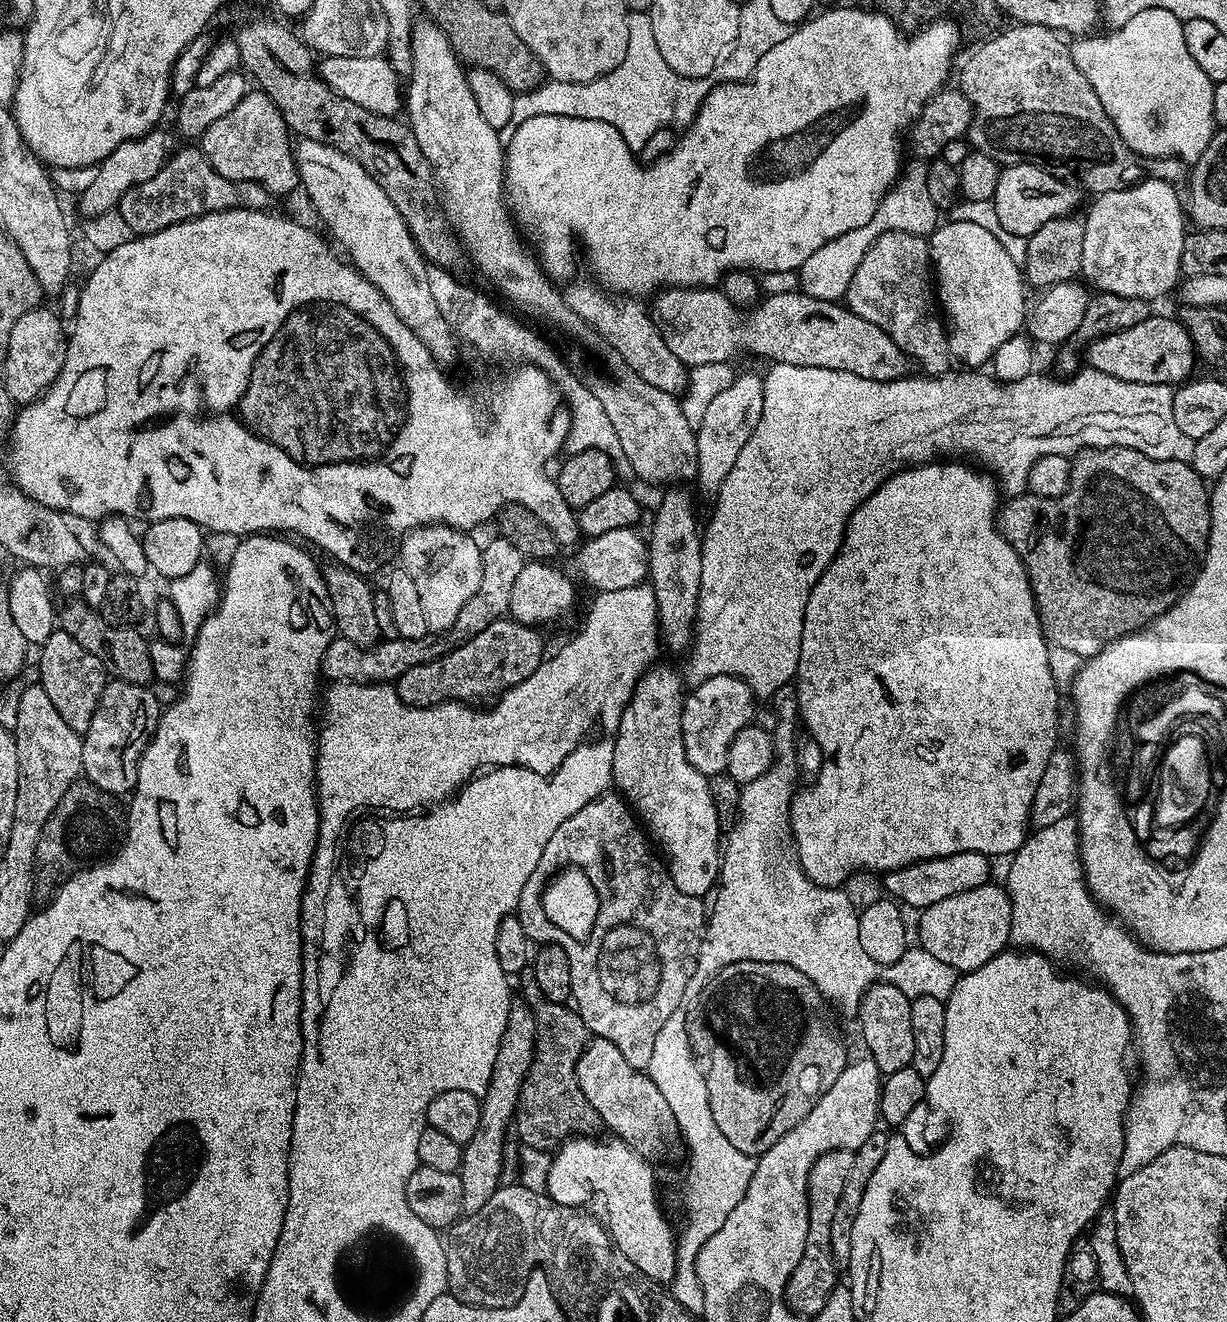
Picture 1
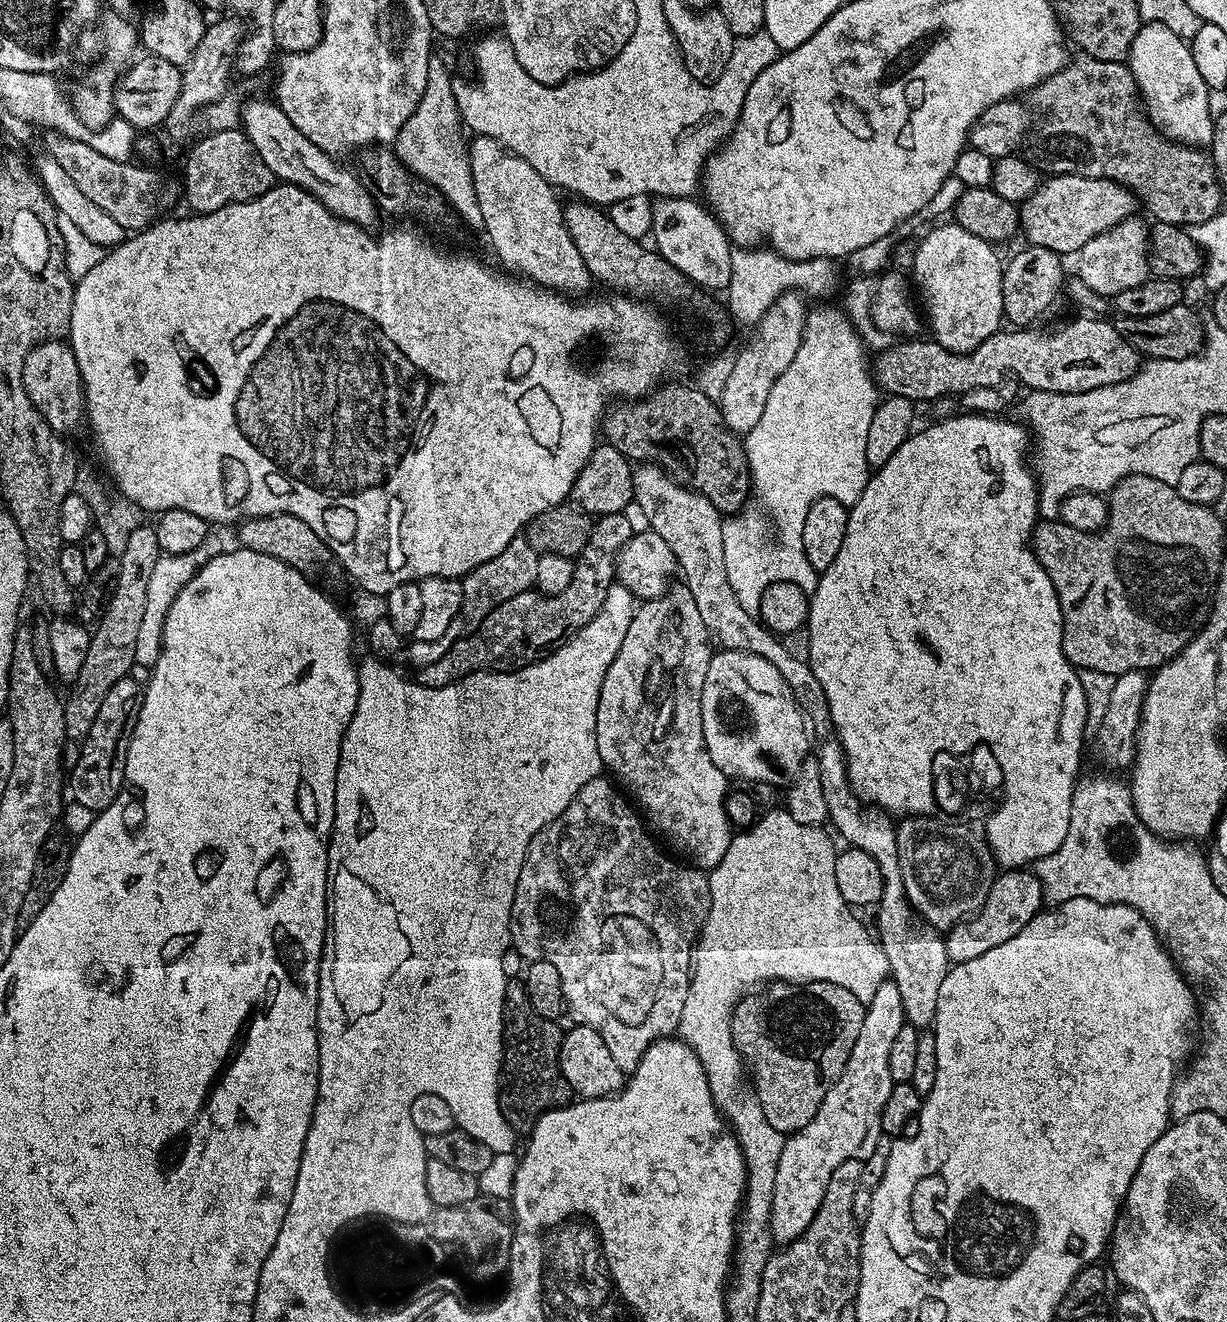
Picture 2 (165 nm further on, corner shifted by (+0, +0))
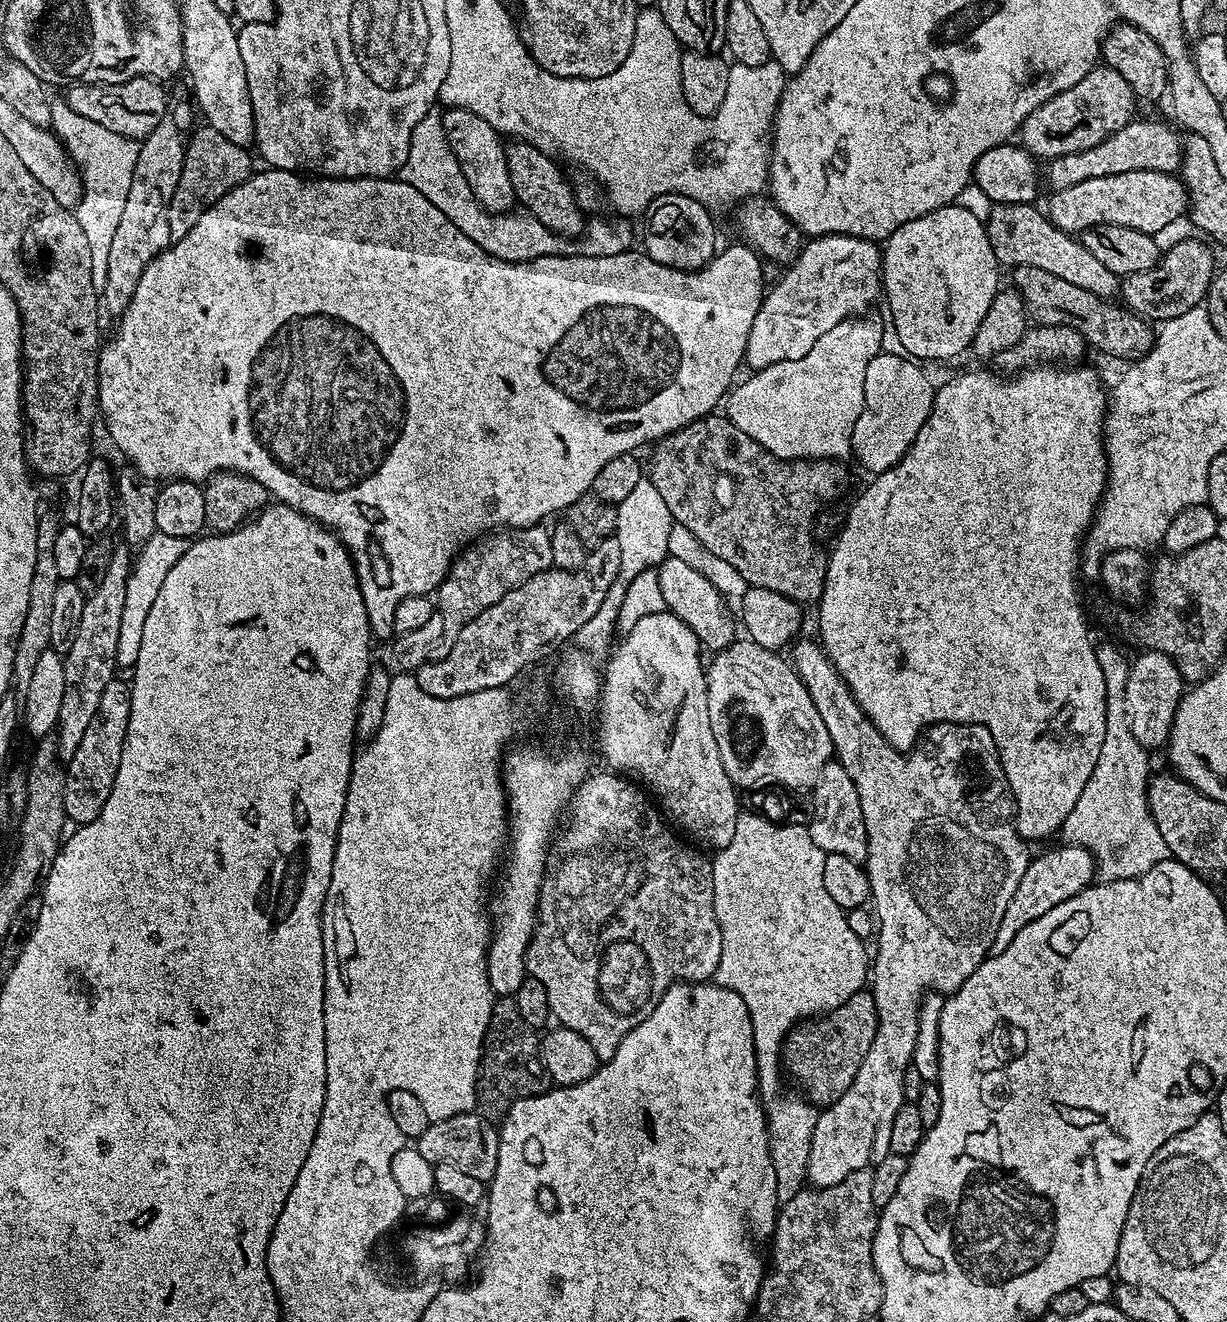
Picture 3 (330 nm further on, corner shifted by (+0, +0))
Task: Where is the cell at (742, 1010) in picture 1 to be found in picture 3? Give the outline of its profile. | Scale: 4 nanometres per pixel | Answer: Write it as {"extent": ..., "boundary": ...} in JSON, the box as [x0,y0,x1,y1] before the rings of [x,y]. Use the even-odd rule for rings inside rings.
{"extent":[782,991,878,1106],"boundary":[[[871,991],[855,992],[842,1006],[823,1016],[801,1022],[788,1033],[782,1045],[782,1068],[796,1079],[805,1100],[817,1106],[838,1102],[854,1082],[878,1026],[878,1014]]]}

